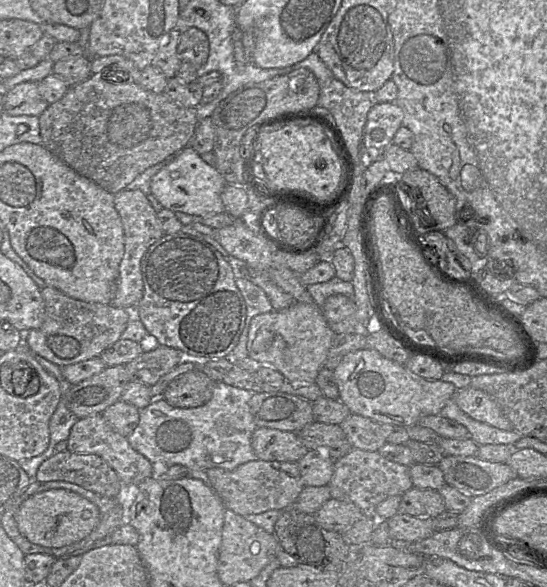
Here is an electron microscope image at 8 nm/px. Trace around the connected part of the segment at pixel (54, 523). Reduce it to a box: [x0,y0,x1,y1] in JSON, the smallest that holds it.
[16,489,99,548]

